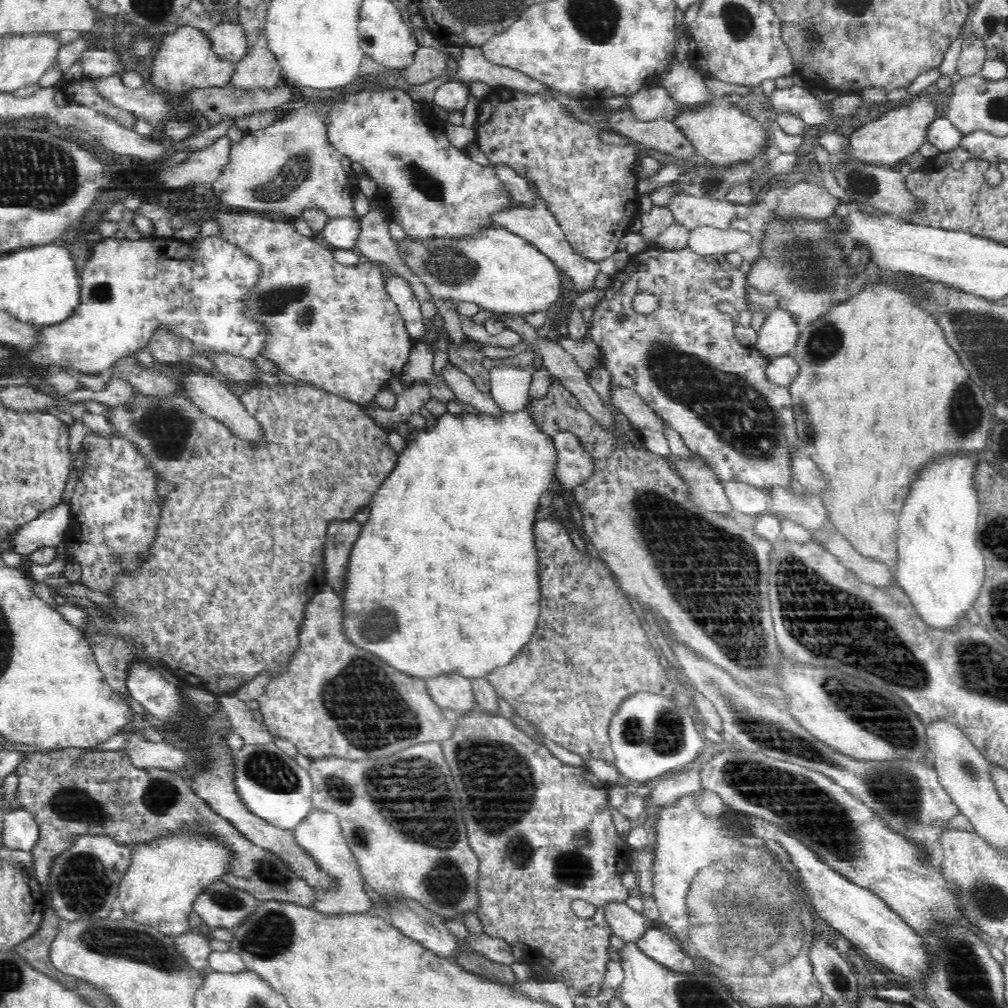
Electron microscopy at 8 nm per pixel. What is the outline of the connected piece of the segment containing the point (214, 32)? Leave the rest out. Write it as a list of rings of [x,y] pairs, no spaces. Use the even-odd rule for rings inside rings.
[[[219,19],[218,24],[214,24],[204,33],[212,52],[217,54],[220,60],[237,63],[244,56],[246,41],[240,24],[223,22]]]

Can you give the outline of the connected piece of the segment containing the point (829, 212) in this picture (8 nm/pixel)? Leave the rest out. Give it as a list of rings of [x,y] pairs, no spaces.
[[[798,182],[779,198],[778,214],[786,217],[828,217],[836,214],[841,202],[821,184]]]

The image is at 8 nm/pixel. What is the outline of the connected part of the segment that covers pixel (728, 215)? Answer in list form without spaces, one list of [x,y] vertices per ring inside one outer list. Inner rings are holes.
[[[677,189],[666,202],[665,206],[673,214],[673,219],[692,230],[704,225],[710,225],[725,229],[730,227],[731,219],[736,216],[736,204],[728,202],[725,198],[717,199],[702,193],[701,196],[696,196],[690,193],[685,193]]]

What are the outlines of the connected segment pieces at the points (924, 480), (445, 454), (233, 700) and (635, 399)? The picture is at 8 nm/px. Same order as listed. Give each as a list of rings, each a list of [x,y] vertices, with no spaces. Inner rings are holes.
[[[957,457],[938,462],[922,474],[918,486],[906,500],[898,522],[898,562],[895,576],[901,589],[911,600],[915,613],[930,629],[943,633],[958,632],[976,610],[980,591],[987,580],[985,554],[977,545],[978,501],[971,488],[971,466],[974,458]]]
[[[525,408],[516,412],[516,414],[502,414],[502,420],[497,422],[497,418],[490,418],[483,415],[474,416],[464,413],[462,416],[454,416],[449,412],[440,416],[437,419],[433,419],[433,423],[429,428],[426,428],[422,432],[414,432],[414,440],[409,441],[409,448],[400,454],[397,468],[382,484],[380,488],[374,493],[372,502],[369,504],[369,519],[363,524],[358,538],[352,545],[350,554],[348,555],[348,562],[346,563],[345,575],[343,576],[343,582],[341,584],[341,590],[339,590],[339,600],[341,601],[341,629],[343,637],[348,641],[348,644],[354,646],[358,650],[363,650],[368,654],[373,654],[379,661],[386,663],[391,669],[397,670],[399,673],[404,674],[408,678],[422,681],[433,681],[434,678],[440,678],[445,676],[461,676],[468,679],[483,679],[489,672],[492,672],[495,668],[508,664],[513,658],[524,648],[526,642],[528,642],[537,627],[539,617],[540,606],[540,593],[538,586],[538,563],[533,543],[533,524],[538,520],[535,514],[535,510],[539,500],[542,496],[547,496],[548,488],[552,485],[552,476],[554,476],[555,468],[555,449],[553,442],[548,441],[544,435],[538,433],[538,429],[531,423],[531,420],[525,413]]]
[[[236,695],[222,696],[219,699],[233,732],[241,736],[246,743],[269,743],[272,740],[273,735],[268,732],[264,722],[260,723],[254,718],[246,701],[240,700]]]
[[[611,381],[608,394],[610,394],[612,406],[626,414],[636,428],[646,427],[663,432],[662,419],[649,406],[646,406],[645,402],[642,402],[634,390],[616,385],[614,381]]]

